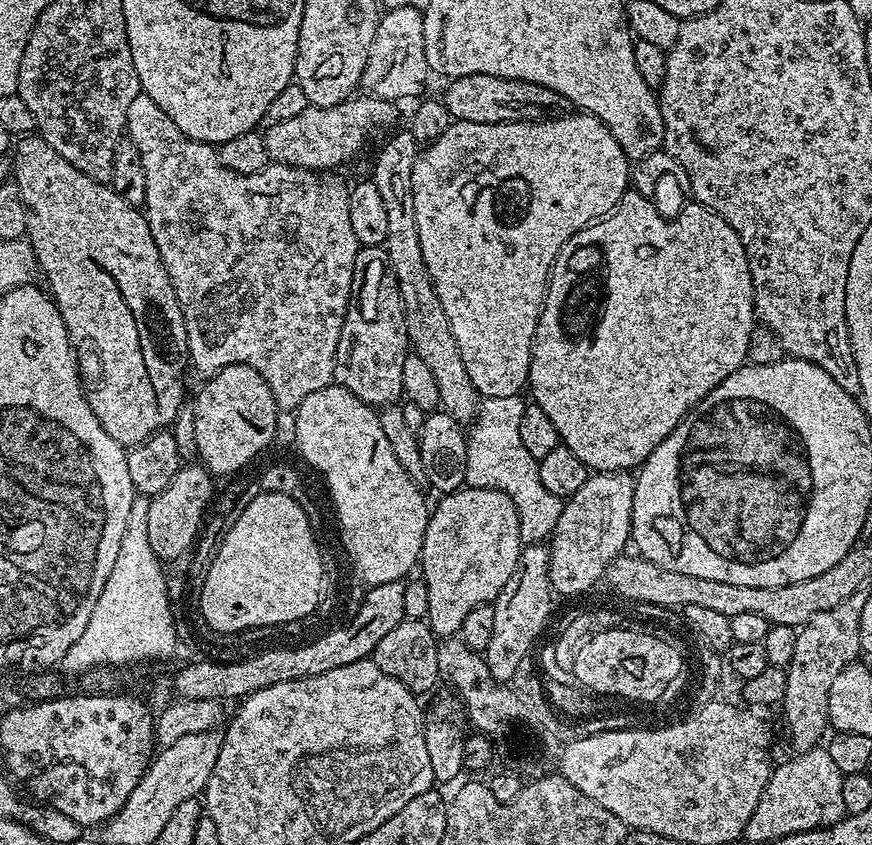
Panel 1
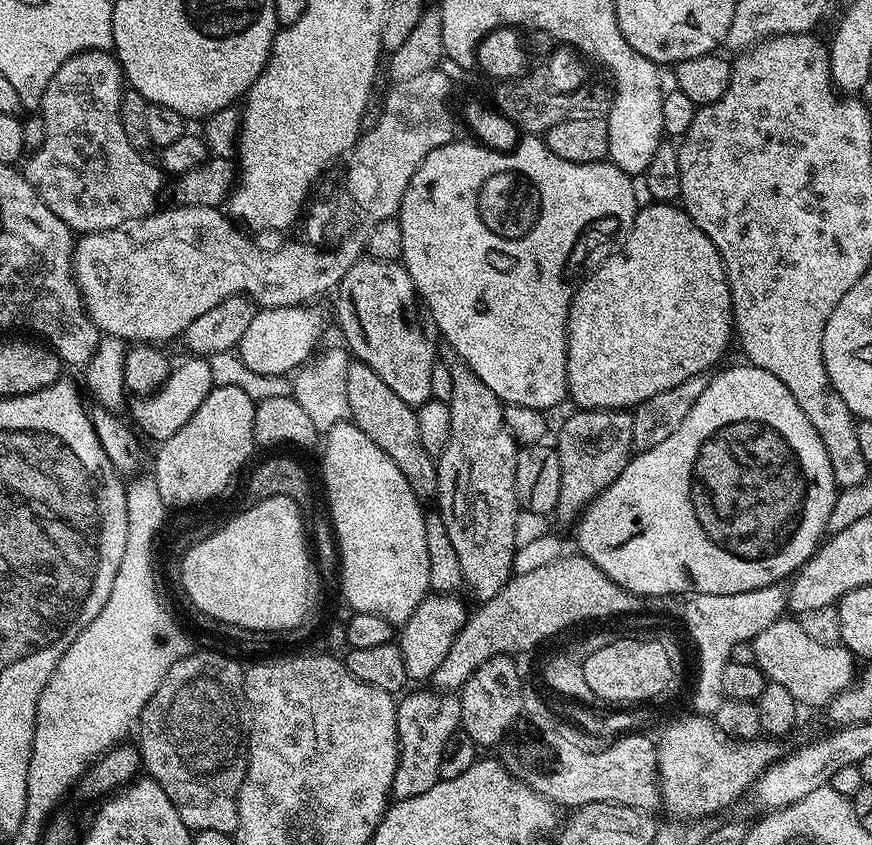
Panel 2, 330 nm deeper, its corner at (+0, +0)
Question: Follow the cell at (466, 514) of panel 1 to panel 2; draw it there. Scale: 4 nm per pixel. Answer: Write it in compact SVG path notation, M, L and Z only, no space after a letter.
M429 594L423 602L410 614L410 618L399 629L398 643L402 650L402 662L406 662L406 674L409 681L431 681L434 670L446 658L454 638L462 630L462 626L468 620L470 608L460 601L456 594Z

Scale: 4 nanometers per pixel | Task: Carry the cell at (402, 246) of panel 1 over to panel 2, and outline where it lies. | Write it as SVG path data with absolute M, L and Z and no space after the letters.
M459 358L453 359L450 363L450 378L454 381L447 401L450 406L450 442L446 442L446 450L438 457L438 490L435 499L440 500L438 511L446 522L450 542L458 553L467 591L472 591L477 596L477 601L483 602L494 598L494 594L498 594L498 590L502 590L502 586L506 586L506 582L514 575L512 563L518 547L514 538L514 526L518 522L518 514L522 511L516 501L514 486L518 445L510 430L506 430L504 404L494 394L494 390L490 390L486 382L482 382L482 378L474 374L474 370L470 370L468 364Z

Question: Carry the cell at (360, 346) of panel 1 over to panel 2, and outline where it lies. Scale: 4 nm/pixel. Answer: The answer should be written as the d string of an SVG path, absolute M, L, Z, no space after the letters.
M360 360L351 361L346 383L351 423L356 424L358 430L362 430L362 434L366 434L366 438L370 438L370 442L374 442L374 446L378 446L378 450L382 450L386 458L390 458L390 462L398 466L398 470L402 470L402 478L410 482L410 490L414 490L414 494L420 497L421 501L428 502L428 499L431 501L438 490L437 461L430 454L426 454L426 446L422 446L422 437L418 435L416 409L402 402L402 398L398 398L398 394L394 394L394 390L390 390L390 386L386 386L386 382L382 382L382 378L378 378L378 374L374 374L374 370L370 370L370 366L366 366Z

